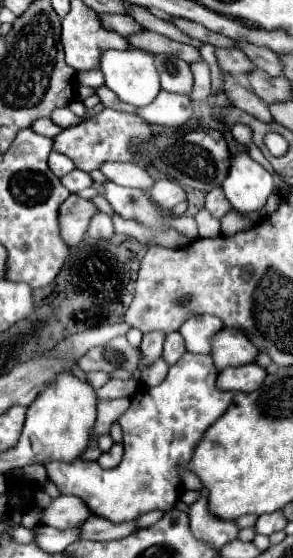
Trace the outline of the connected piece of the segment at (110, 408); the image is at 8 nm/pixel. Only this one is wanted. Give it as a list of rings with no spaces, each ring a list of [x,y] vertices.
[[[122,397],[122,399],[98,399],[98,417],[96,417],[96,425],[92,427],[92,441],[96,441],[100,435],[110,433],[112,423],[118,421],[118,417],[130,407],[130,399]]]

